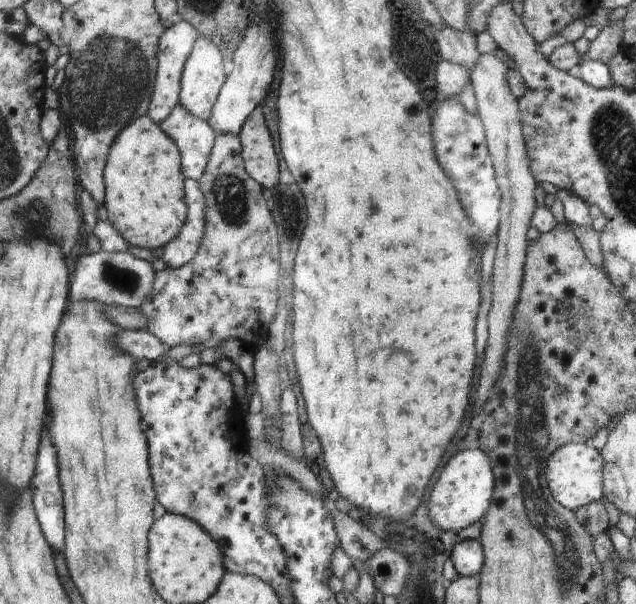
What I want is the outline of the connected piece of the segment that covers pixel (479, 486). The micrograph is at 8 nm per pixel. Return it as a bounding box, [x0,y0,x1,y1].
[428,448,495,532]

